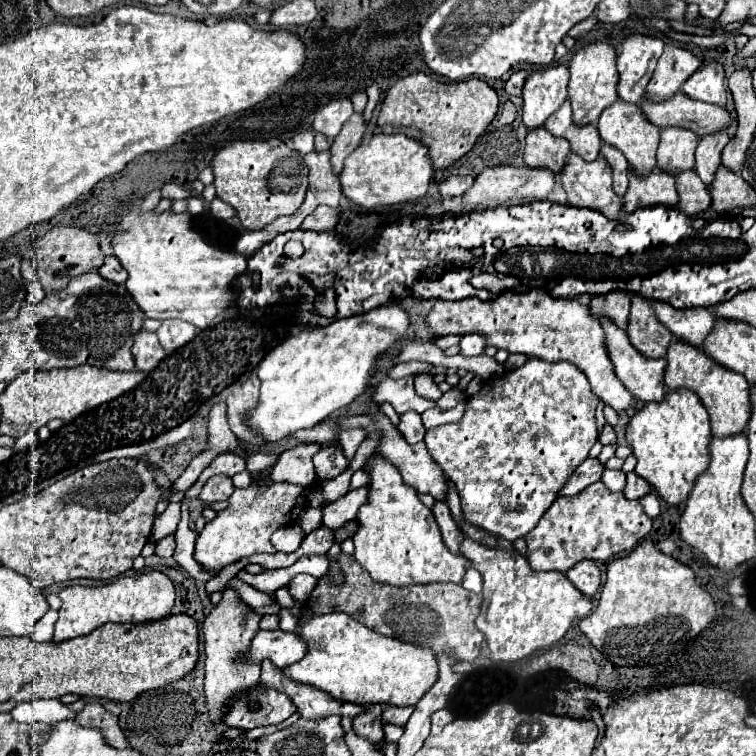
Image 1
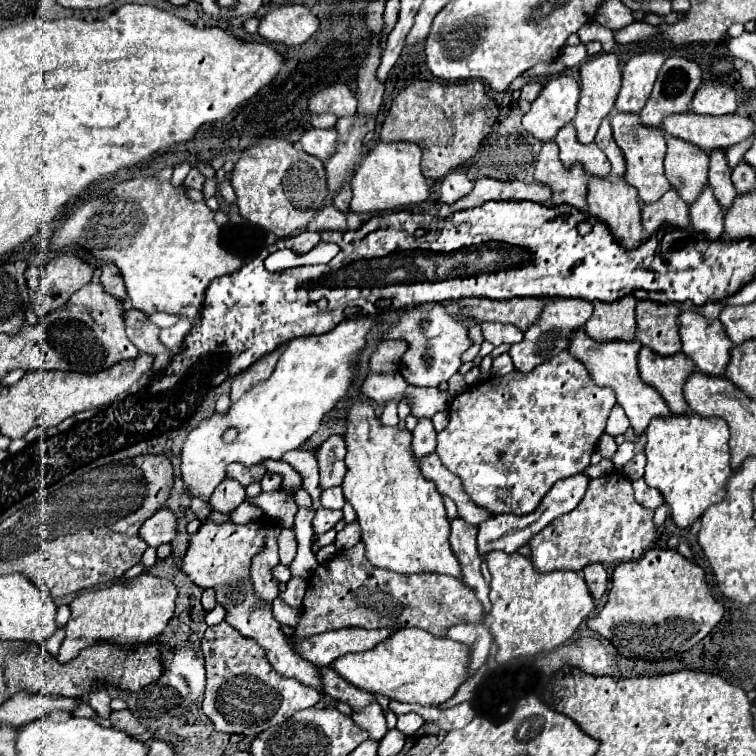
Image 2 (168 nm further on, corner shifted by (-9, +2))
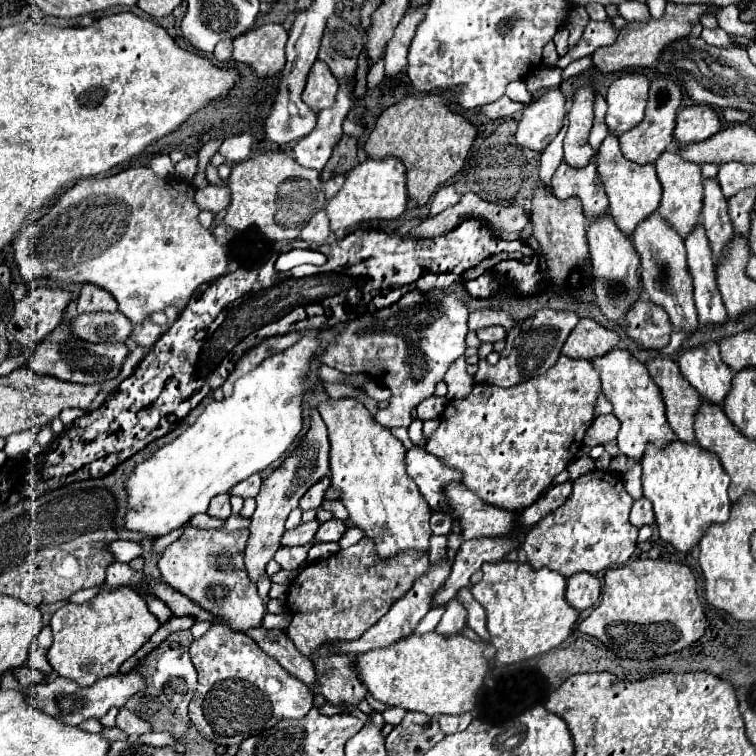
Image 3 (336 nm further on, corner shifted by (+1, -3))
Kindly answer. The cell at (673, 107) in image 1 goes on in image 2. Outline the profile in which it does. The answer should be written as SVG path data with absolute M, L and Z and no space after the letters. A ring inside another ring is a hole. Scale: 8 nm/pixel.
M682 112L666 116L662 128L666 130L666 134L692 142L702 150L726 150L728 146L748 138L754 132L754 122L740 114L704 116L694 112Z

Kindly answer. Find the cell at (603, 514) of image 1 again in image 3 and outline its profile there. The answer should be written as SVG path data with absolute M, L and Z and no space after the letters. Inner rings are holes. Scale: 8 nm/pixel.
M594 469L594 471L578 477L572 483L572 493L566 499L566 503L560 509L556 509L550 515L546 515L544 519L540 519L526 533L526 537L524 537L524 551L528 555L528 563L534 569L548 567L552 571L562 573L564 577L570 577L570 575L580 573L580 571L596 575L598 571L624 565L630 559L630 555L634 553L634 549L636 549L636 537L638 537L638 527L634 527L628 521L632 503L634 503L634 499L626 493L620 475L614 475L612 471Z

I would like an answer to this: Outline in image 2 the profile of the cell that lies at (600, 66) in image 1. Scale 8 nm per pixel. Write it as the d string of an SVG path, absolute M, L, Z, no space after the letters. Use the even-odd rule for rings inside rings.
M602 52L580 66L580 100L578 100L578 112L574 118L574 126L578 132L578 140L582 144L590 144L594 140L600 122L614 108L620 84L622 84L622 72L618 66L618 56L614 52Z

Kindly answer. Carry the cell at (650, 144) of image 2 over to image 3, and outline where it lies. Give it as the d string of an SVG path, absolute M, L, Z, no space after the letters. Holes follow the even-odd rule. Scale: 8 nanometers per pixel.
M610 135L604 139L598 153L594 155L594 163L596 163L596 171L602 179L602 185L606 189L606 195L610 197L610 209L608 209L610 217L614 219L616 227L626 237L632 237L638 223L642 223L646 217L650 217L660 205L662 185L654 173L654 165L636 165L636 163L624 159L624 155L620 153L620 147L618 147L618 139L610 137Z

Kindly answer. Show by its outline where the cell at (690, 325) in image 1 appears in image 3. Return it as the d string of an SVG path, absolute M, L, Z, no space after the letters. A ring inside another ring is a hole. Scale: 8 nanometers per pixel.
M716 343L682 353L678 365L684 379L698 391L698 395L702 395L704 401L724 405L724 399L732 389L734 371L726 369L726 363L722 363Z

